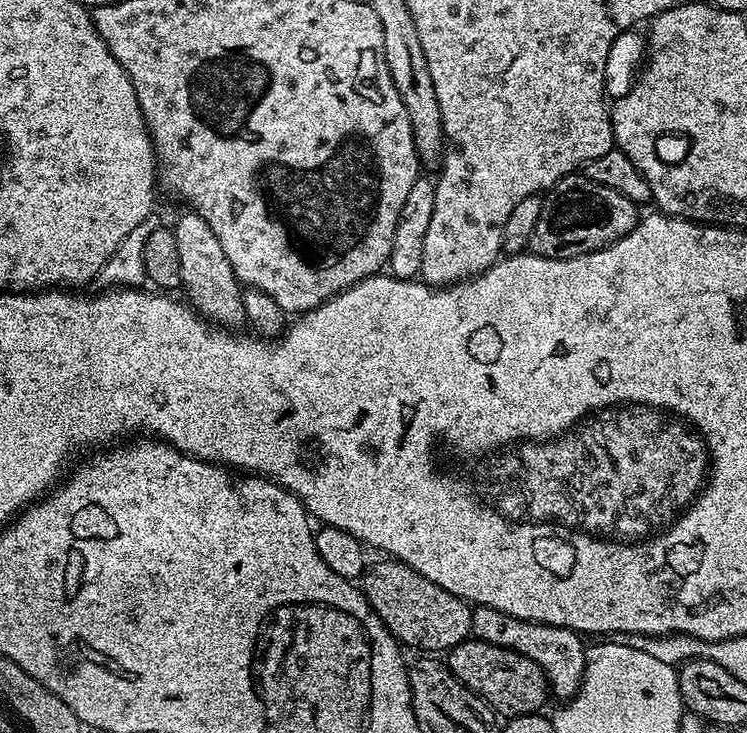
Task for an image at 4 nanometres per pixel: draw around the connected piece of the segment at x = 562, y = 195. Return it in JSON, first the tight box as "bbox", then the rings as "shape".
{"bbox":[529,172,639,257],"shape":[[[575,172],[560,179],[545,193],[543,210],[537,225],[534,226],[534,233],[531,234],[529,249],[533,255],[542,257],[580,257],[582,254],[608,248],[614,242],[620,241],[636,227],[639,217],[638,206],[624,195],[608,186],[594,183],[587,176]]]}

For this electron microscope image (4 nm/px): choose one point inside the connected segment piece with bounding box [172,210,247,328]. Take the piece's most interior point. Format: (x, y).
(213, 290)

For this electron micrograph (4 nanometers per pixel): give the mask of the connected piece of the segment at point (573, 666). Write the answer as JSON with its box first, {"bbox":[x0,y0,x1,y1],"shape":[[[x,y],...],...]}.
{"bbox":[471,606,588,702],"shape":[[[476,606],[472,609],[471,635],[475,639],[484,640],[487,644],[509,648],[534,662],[538,662],[538,666],[542,666],[548,679],[551,695],[557,696],[557,701],[567,702],[571,700],[580,688],[584,677],[584,668],[588,664],[586,662],[586,644],[580,641],[583,640],[581,633],[572,632],[562,626],[550,626],[549,624],[514,618],[502,610]]]}

